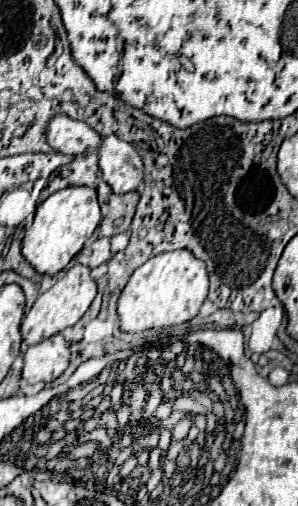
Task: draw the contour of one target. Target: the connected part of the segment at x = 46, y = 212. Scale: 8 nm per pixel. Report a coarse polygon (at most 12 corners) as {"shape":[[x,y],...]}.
{"shape":[[94,188],[48,196],[22,256],[60,274],[102,220]]}

